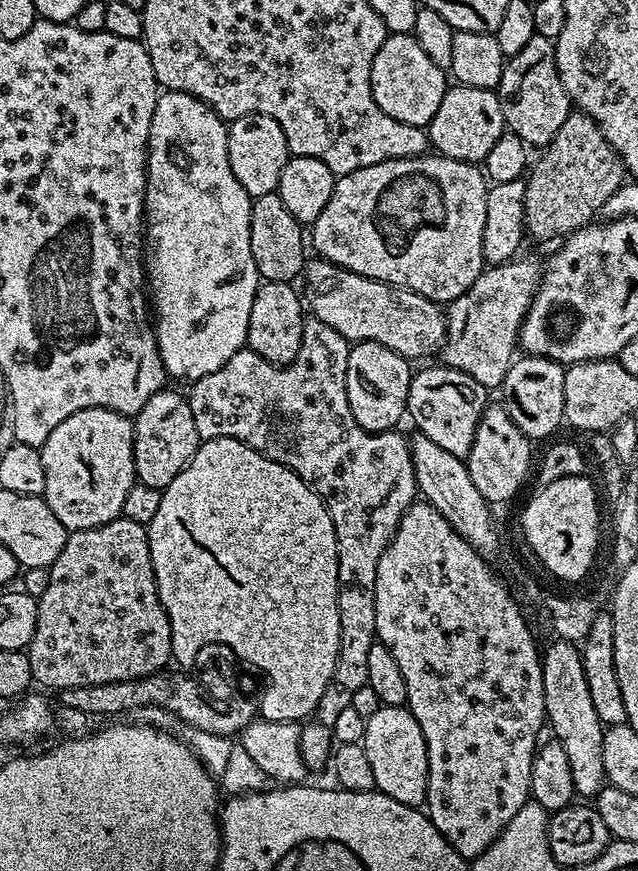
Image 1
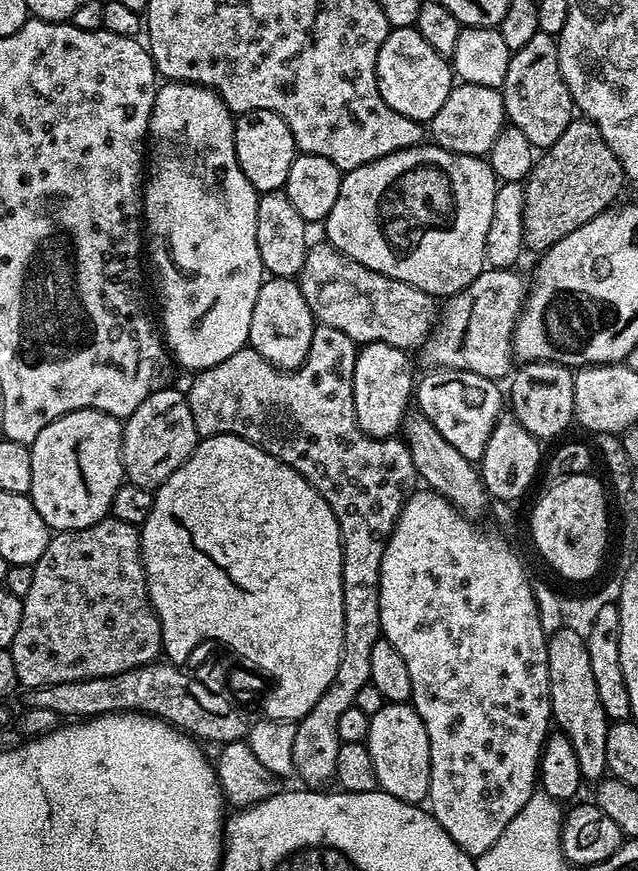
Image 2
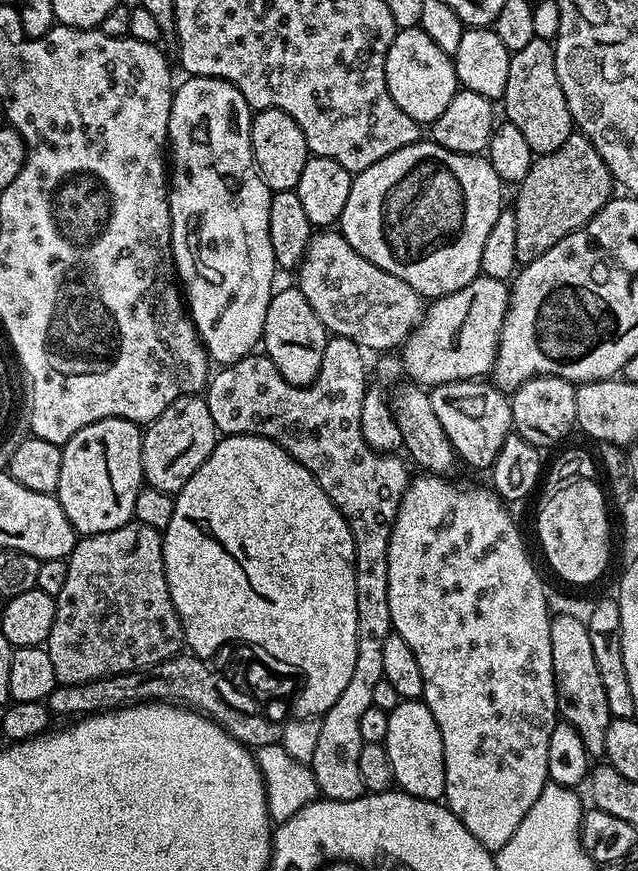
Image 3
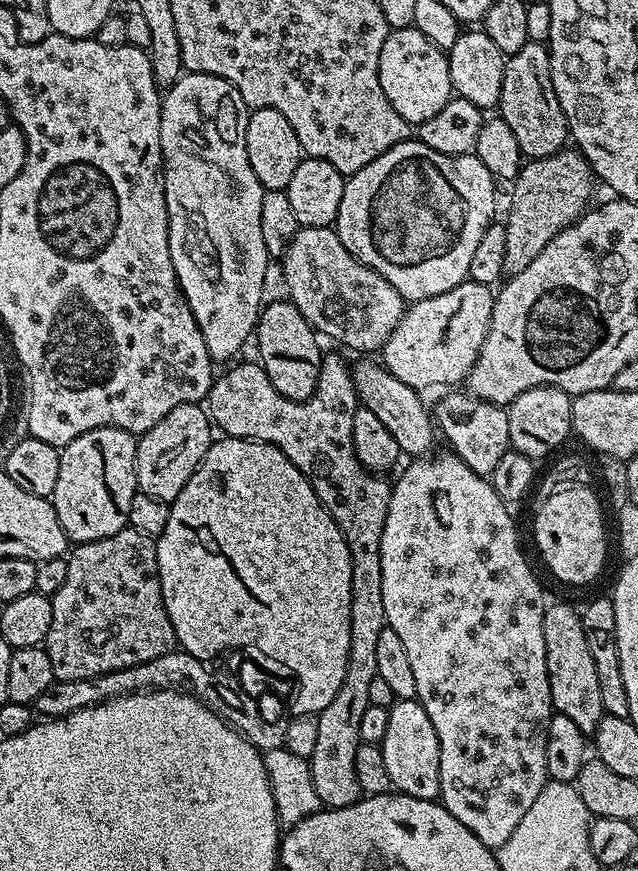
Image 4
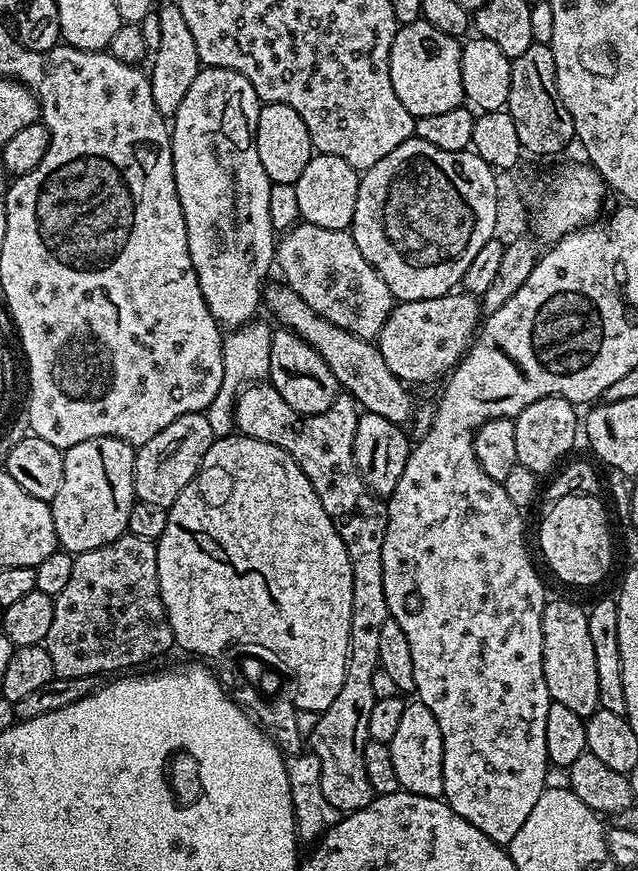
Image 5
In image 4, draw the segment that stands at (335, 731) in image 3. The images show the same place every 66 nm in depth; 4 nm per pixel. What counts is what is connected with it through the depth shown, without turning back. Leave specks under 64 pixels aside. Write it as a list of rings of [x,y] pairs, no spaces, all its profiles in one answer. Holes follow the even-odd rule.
[[[340,688],[334,702],[318,713],[317,742],[310,757],[314,790],[318,790],[321,805],[328,808],[345,808],[361,799],[358,774],[352,772],[356,747],[361,744],[360,723],[368,707],[364,704],[364,688]]]

